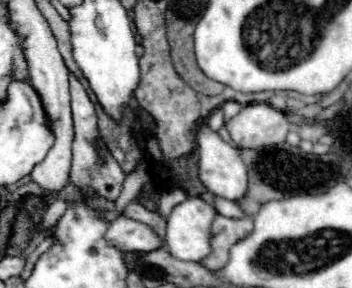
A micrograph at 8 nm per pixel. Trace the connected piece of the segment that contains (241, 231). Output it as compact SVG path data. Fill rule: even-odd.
M218 216L212 224L212 254L202 262L210 270L220 270L228 264L230 248L252 232L252 218Z

